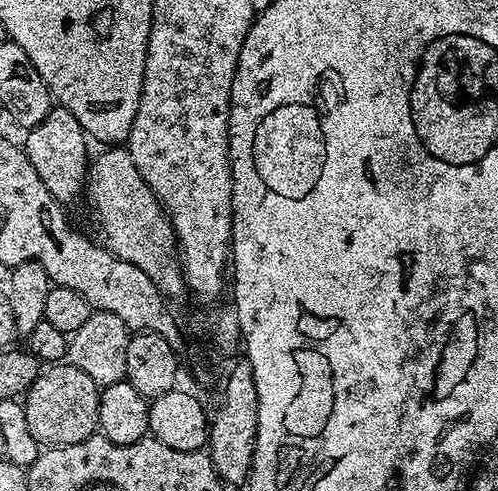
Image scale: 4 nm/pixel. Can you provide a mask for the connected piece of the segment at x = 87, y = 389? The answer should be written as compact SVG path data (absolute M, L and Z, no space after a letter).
M50 364L39 373L24 395L24 416L28 416L28 432L39 447L67 446L88 440L98 430L100 387L80 368L69 364Z

